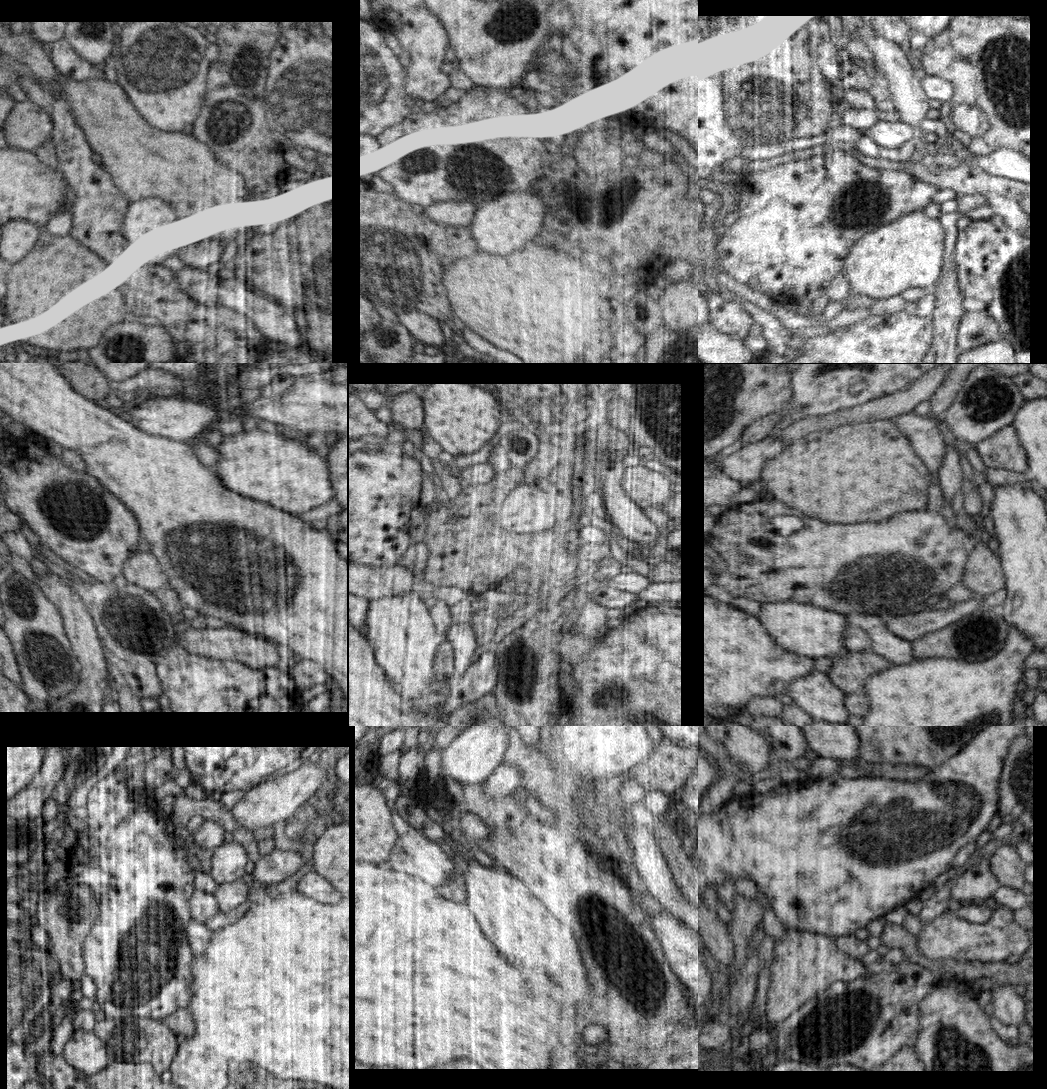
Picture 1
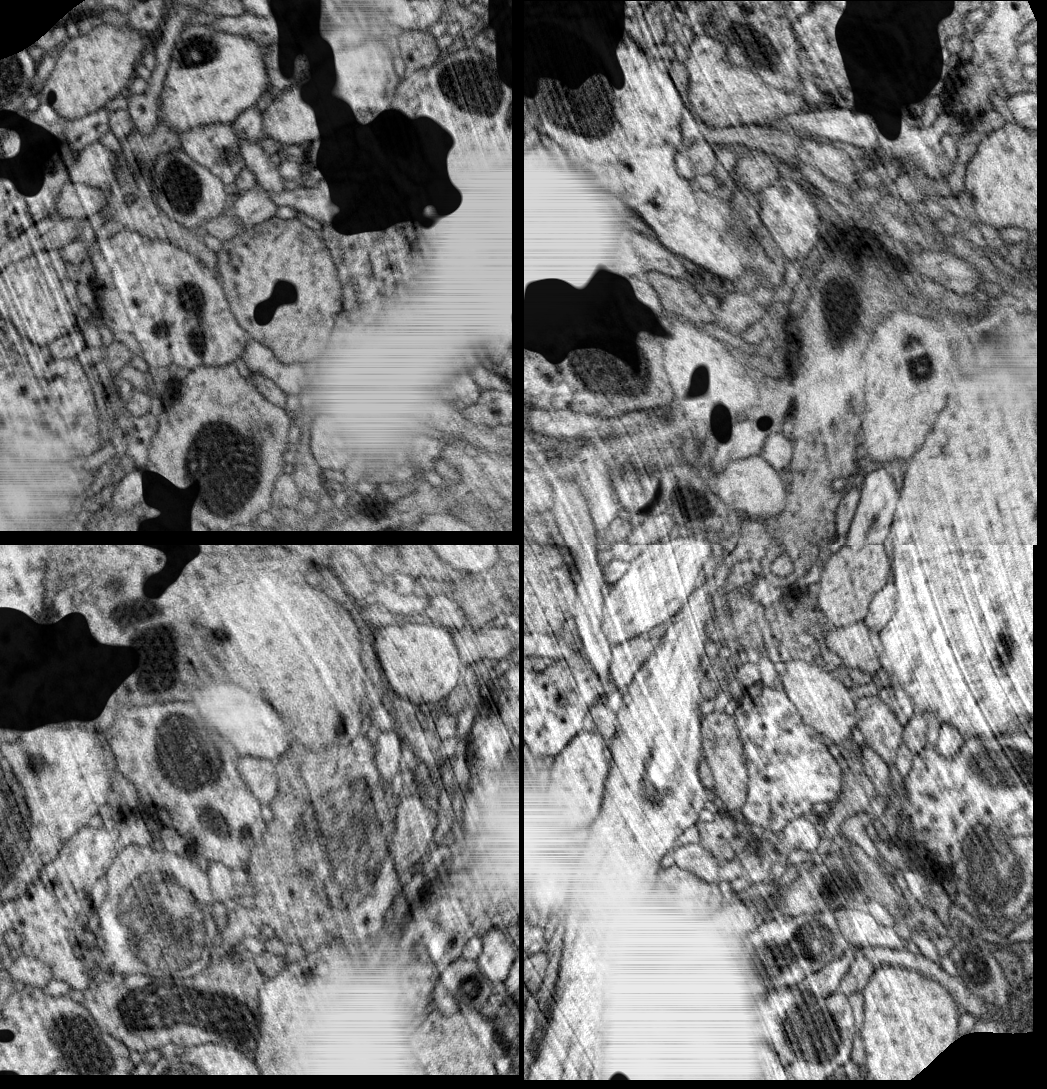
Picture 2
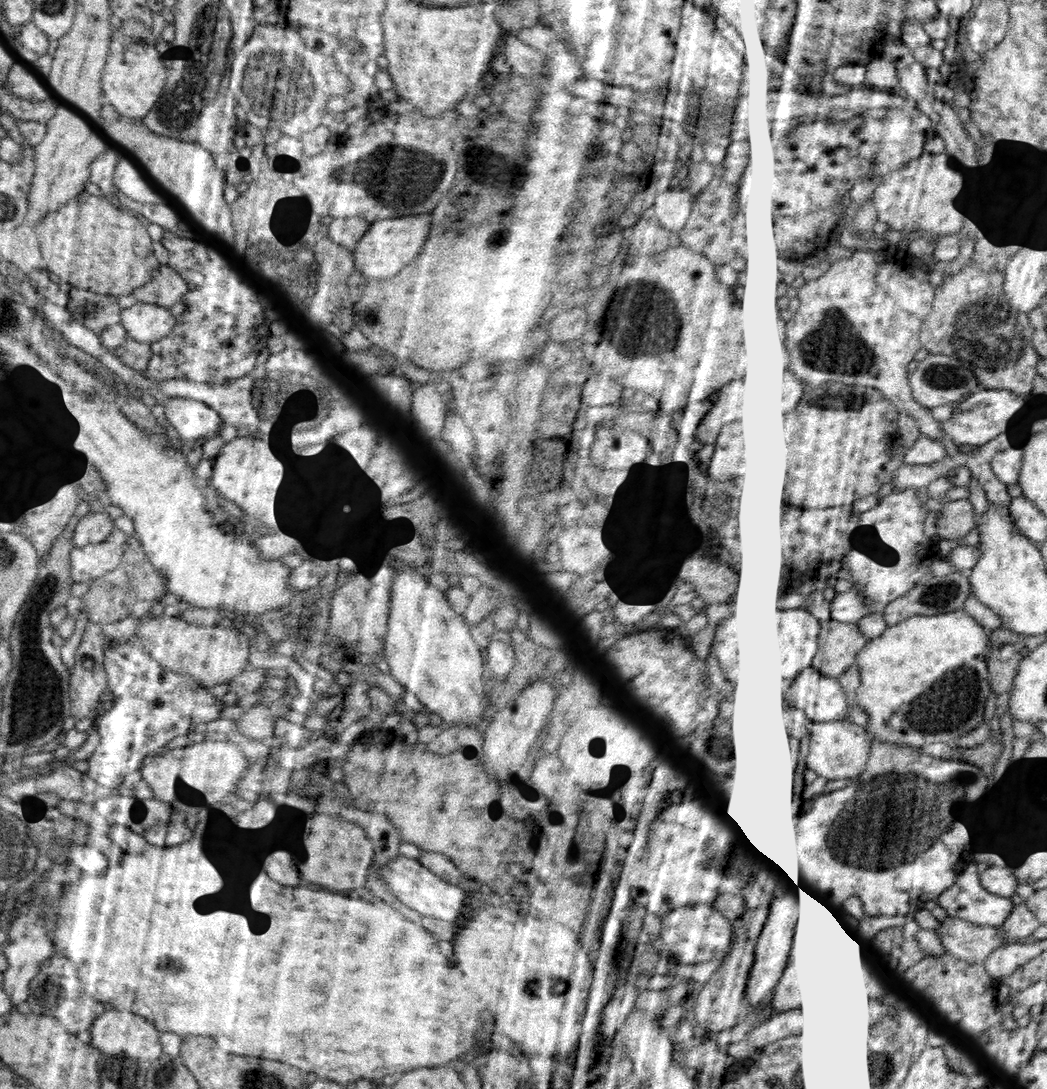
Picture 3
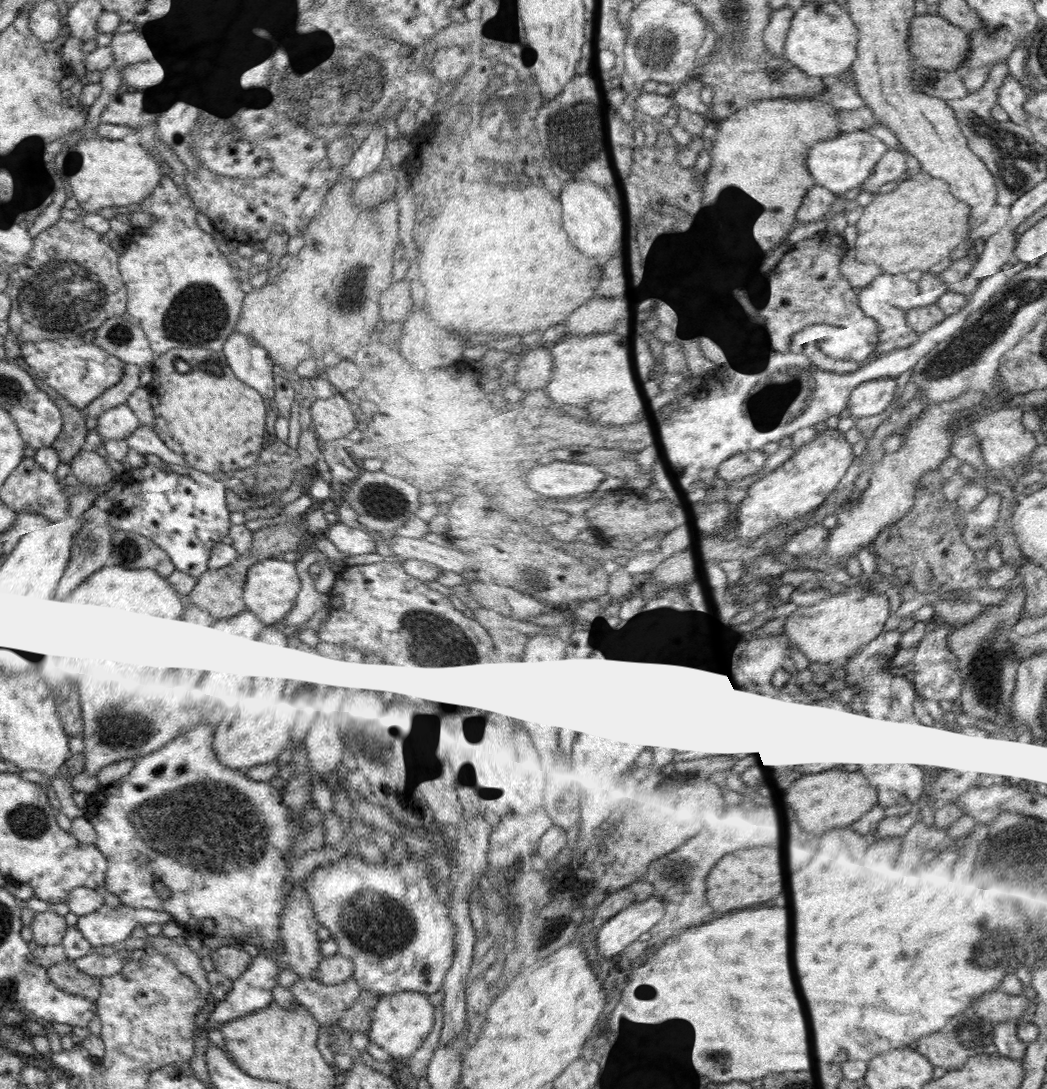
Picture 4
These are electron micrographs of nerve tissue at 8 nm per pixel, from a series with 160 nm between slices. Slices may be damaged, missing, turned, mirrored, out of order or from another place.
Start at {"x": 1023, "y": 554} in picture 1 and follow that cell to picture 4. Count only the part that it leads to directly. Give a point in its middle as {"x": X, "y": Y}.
{"x": 32, "y": 572}

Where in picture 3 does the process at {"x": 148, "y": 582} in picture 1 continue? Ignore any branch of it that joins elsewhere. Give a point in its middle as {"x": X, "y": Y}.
{"x": 89, "y": 562}

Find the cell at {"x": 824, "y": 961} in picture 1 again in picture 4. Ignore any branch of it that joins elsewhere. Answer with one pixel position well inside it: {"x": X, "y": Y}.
{"x": 276, "y": 1048}

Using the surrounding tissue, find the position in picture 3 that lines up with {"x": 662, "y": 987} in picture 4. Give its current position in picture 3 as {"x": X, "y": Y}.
{"x": 404, "y": 977}

